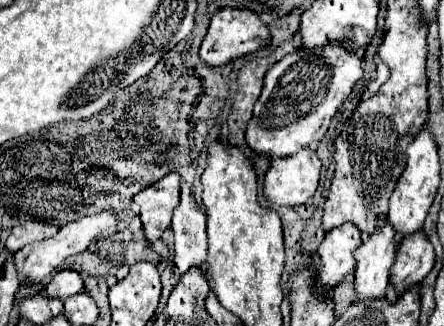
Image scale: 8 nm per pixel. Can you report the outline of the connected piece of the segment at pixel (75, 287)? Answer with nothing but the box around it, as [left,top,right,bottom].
[46,269,84,299]

